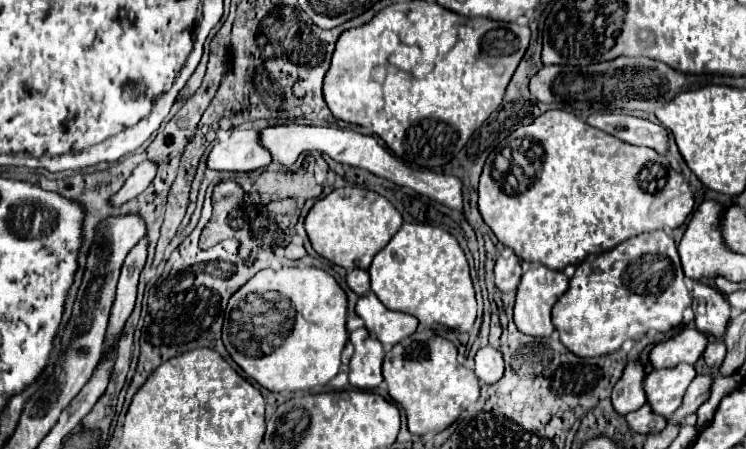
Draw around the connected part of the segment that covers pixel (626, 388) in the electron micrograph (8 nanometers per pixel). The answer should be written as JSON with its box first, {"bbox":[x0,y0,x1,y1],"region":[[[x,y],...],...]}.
{"bbox":[612,360,646,414],"region":[[[642,360],[628,362],[622,378],[612,390],[612,404],[618,414],[630,414],[646,404],[646,392],[642,388],[646,378],[646,364]]]}

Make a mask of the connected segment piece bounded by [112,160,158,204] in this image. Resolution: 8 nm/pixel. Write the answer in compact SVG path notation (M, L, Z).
M144 160L142 164L138 164L134 168L134 172L130 174L130 178L124 182L122 190L112 198L114 204L124 204L130 198L136 198L140 192L144 192L146 186L150 186L150 182L154 180L158 170L158 164L154 160Z

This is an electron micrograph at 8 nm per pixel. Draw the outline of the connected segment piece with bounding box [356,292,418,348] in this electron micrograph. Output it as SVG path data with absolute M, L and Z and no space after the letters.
M368 292L358 300L356 314L364 320L366 330L376 336L386 348L392 348L398 344L398 340L404 340L418 328L418 320L414 316L388 310L374 292Z

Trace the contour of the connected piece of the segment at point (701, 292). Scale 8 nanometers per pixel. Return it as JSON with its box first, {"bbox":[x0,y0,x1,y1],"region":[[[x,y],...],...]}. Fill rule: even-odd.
{"bbox":[692,282,730,338],"region":[[[702,282],[694,284],[692,310],[696,314],[696,328],[716,338],[724,336],[730,320],[730,304],[726,296]]]}

